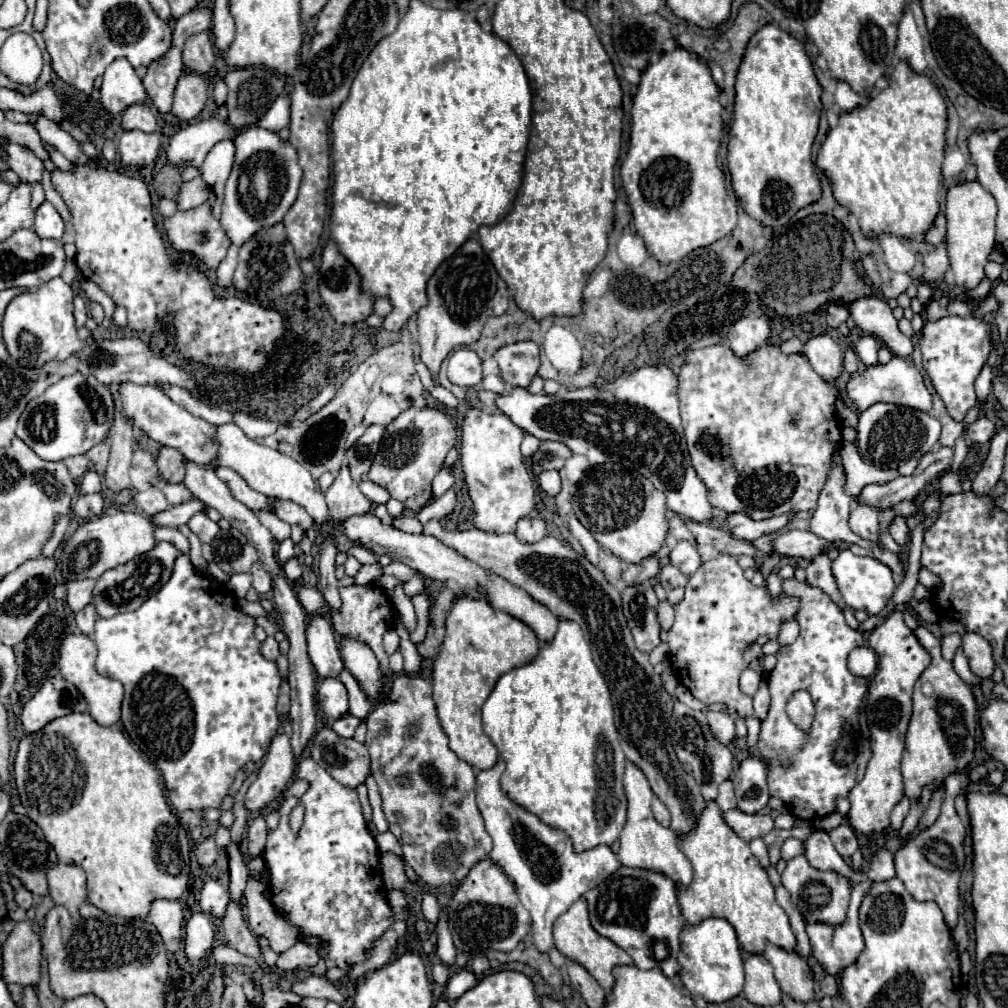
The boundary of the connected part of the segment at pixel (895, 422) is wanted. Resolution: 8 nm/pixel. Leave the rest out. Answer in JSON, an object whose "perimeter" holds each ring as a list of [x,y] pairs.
{"perimeter":[[[874,404],[860,414],[858,422],[858,450],[862,458],[876,468],[898,468],[898,464],[910,458],[920,460],[934,448],[940,438],[940,422],[926,412],[896,406],[896,404]]]}

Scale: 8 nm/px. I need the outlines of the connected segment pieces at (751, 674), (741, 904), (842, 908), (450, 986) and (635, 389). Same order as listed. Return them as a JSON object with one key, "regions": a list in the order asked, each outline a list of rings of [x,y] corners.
{"regions":[[[[746,668],[746,670],[742,672],[742,676],[740,676],[740,688],[742,688],[742,692],[748,694],[748,696],[752,696],[752,694],[756,692],[760,680],[762,680],[762,678],[760,678],[752,668]]],[[[714,800],[706,802],[696,826],[688,834],[678,836],[678,846],[694,870],[692,882],[676,888],[682,916],[690,924],[700,924],[706,918],[726,918],[734,926],[738,942],[746,952],[762,952],[766,940],[778,948],[794,952],[796,936],[788,914],[776,902],[768,872],[758,866],[748,842],[740,840],[740,836],[724,824],[722,810]]],[[[796,856],[786,862],[786,870],[782,872],[782,884],[790,892],[790,898],[798,912],[808,920],[808,922],[824,922],[830,926],[842,924],[846,918],[848,910],[848,900],[850,900],[850,890],[852,884],[836,874],[836,872],[822,872],[816,870],[808,864],[806,856]]],[[[460,970],[460,972],[452,974],[452,978],[446,984],[446,998],[450,1002],[458,1000],[468,988],[474,988],[476,982],[478,982],[478,978],[474,976],[472,970]]],[[[666,364],[644,366],[634,374],[622,374],[606,386],[568,390],[564,396],[530,394],[526,388],[516,388],[510,396],[498,396],[496,404],[524,432],[540,440],[562,442],[574,454],[586,456],[594,466],[618,462],[626,468],[642,470],[642,476],[666,494],[668,510],[682,518],[696,522],[714,518],[708,488],[692,468],[686,450],[678,414],[676,376]]]]}

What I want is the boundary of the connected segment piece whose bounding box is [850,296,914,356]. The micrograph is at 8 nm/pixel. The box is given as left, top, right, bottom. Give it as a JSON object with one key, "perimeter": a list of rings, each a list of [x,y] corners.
{"perimeter":[[[877,296],[864,297],[852,303],[852,318],[870,336],[878,336],[896,356],[912,356],[914,344],[898,330],[898,322],[887,301]]]}

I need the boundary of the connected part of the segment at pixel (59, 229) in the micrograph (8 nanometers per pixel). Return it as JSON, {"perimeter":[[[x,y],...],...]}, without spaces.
{"perimeter":[[[44,202],[36,210],[34,230],[36,230],[36,234],[40,238],[52,238],[52,240],[60,240],[62,238],[62,234],[64,234],[64,222],[62,222],[58,210],[50,202]]]}

